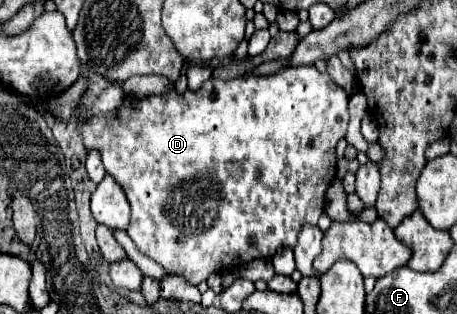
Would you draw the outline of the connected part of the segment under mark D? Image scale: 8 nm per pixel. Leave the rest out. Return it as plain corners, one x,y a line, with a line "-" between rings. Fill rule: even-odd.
288,67
280,69
274,75
262,75
262,77
248,77
248,79
234,79
234,81
206,81
204,87
196,93
186,91
184,95
178,95
176,91
170,91
162,97
144,97
134,99
130,97
124,101
124,105
108,115
94,117
88,121
88,125
82,131
84,145
88,149
98,149
102,153
102,161
106,171
116,177
116,181
122,185
122,189
128,195
130,207
132,207
132,219
126,229
128,237
134,241
136,249
162,265
168,275
178,275
186,279
190,285
198,285
208,279
210,273
222,273
230,269
238,269
254,259
272,259
278,249
294,247
298,241
298,233
306,223
316,225
320,219
320,211
324,213
326,207
326,189
336,177
336,143
346,137
350,113
348,113
350,95
348,91
338,85
328,73
318,73
316,67

